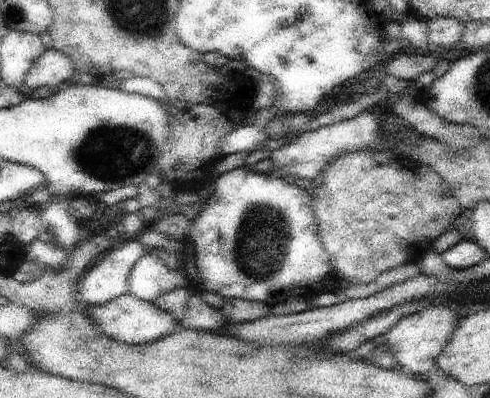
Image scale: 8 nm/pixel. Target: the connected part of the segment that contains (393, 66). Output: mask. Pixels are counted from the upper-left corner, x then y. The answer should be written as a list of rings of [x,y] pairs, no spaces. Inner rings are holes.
[[[397,53],[386,62],[388,75],[401,78],[402,80],[415,81],[428,70],[434,70],[436,60],[432,55],[402,54]]]

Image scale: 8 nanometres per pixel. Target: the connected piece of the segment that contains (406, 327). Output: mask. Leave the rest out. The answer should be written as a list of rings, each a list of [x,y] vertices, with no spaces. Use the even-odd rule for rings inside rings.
[[[426,307],[423,311],[403,317],[394,328],[388,331],[388,334],[385,334],[388,340],[387,347],[403,369],[414,375],[424,376],[432,372],[432,368],[436,368],[437,358],[450,344],[461,317],[452,307]]]

